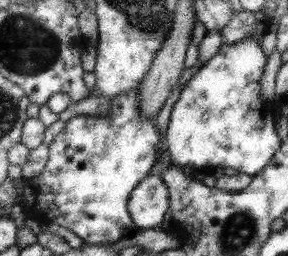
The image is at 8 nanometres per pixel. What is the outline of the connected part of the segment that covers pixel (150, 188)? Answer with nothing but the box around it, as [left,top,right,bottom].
[128,175,169,230]

